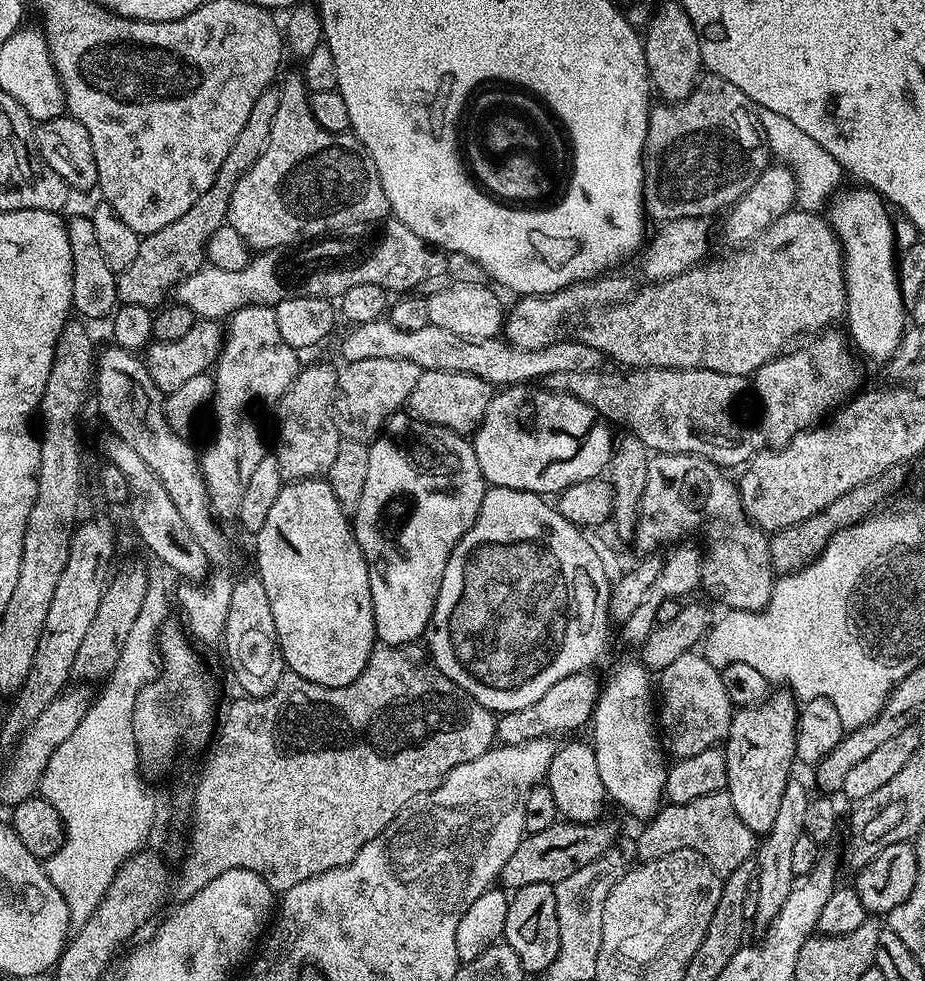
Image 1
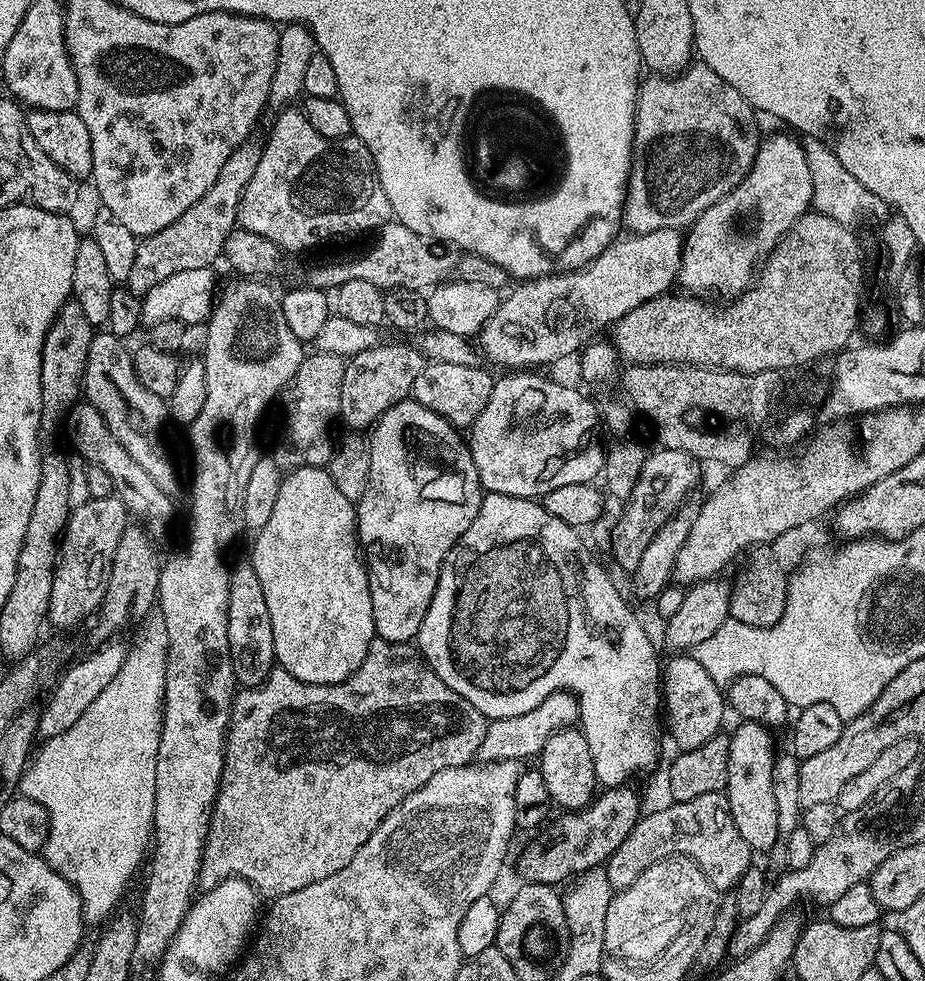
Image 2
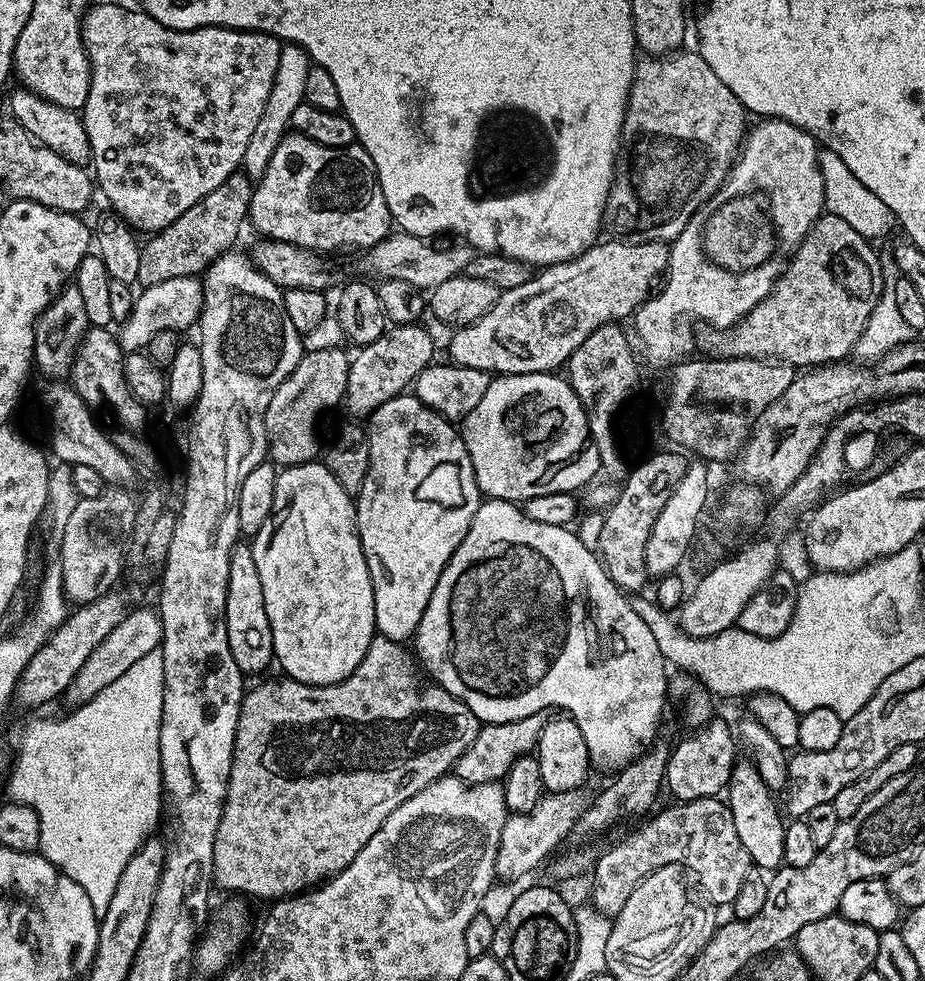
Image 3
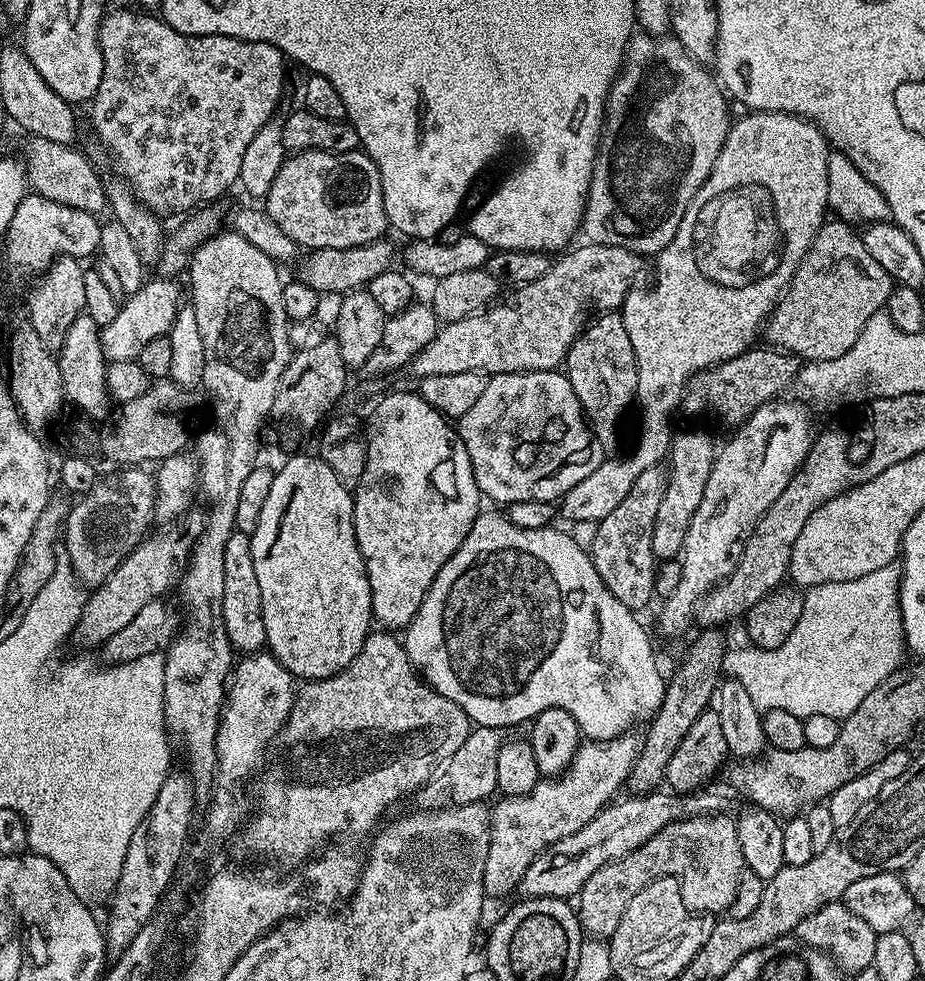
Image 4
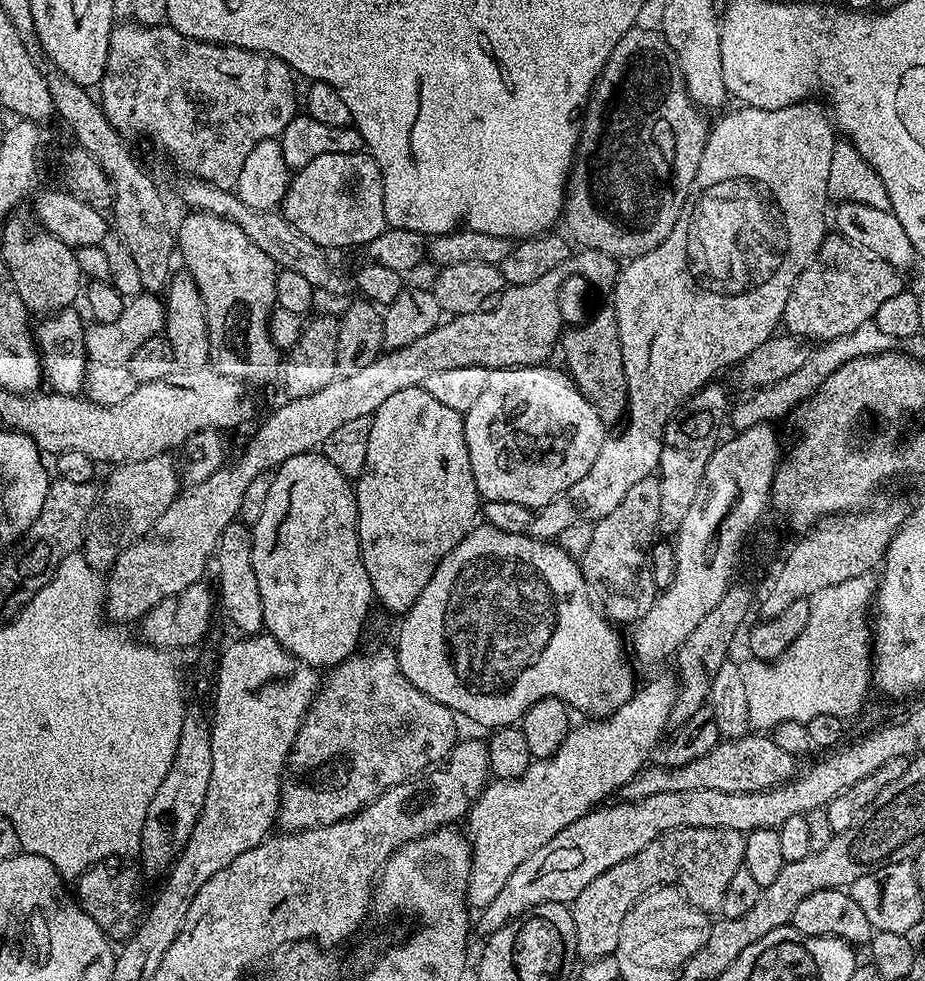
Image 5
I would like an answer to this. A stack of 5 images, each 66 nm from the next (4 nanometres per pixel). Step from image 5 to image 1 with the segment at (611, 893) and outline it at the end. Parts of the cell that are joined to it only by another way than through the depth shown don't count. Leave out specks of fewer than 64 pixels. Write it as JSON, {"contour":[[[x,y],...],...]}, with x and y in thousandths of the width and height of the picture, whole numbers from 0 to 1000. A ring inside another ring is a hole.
{"contour":[[[786,806],[763,809],[763,813],[750,813],[750,818],[741,820],[719,819],[693,844],[696,845],[688,856],[688,869],[693,878],[710,877],[717,873],[726,875],[735,871],[738,864],[745,864],[754,869],[748,870],[754,874],[762,873],[757,875],[776,891],[790,891],[801,888],[814,876],[819,864],[818,853],[806,838],[798,834]]]}

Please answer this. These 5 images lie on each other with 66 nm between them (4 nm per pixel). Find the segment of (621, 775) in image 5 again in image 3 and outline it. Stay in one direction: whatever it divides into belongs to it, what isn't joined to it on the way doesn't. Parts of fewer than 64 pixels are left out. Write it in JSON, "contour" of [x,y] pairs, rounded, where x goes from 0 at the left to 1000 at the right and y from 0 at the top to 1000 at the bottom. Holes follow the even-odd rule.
{"contour":[[[626,806],[592,807],[582,818],[582,822],[577,822],[577,826],[550,831],[549,837],[543,842],[543,854],[538,858],[536,891],[542,898],[562,897],[573,892],[588,876],[591,878],[606,863],[604,860],[617,850],[618,844],[621,848],[626,841],[627,832],[634,823],[634,815],[627,810]]]}

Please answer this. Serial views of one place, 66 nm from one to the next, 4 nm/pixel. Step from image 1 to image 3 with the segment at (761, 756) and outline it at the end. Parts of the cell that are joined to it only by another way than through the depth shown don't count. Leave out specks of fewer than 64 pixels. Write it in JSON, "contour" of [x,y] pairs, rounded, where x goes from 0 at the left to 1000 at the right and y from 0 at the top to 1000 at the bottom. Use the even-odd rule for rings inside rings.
{"contour":[[[801,774],[791,783],[791,792],[785,804],[785,819],[789,830],[794,830],[794,843],[806,871],[811,871],[814,882],[823,887],[839,887],[848,881],[849,833],[835,811],[830,799],[824,793],[812,774]],[[840,824],[840,825],[839,825]],[[844,832],[844,833],[843,833]],[[848,835],[848,836],[846,836]]]}

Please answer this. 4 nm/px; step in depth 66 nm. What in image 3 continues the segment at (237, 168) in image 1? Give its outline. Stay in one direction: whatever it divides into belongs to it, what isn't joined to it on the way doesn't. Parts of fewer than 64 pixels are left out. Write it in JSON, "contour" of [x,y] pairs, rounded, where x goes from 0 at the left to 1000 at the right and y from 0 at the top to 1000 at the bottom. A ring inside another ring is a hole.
{"contour":[[[256,173],[248,183],[240,186],[236,194],[227,194],[223,202],[210,206],[197,222],[188,222],[184,230],[174,236],[161,240],[151,254],[151,270],[149,286],[152,291],[179,287],[179,283],[188,283],[200,279],[216,279],[225,270],[252,252],[259,231],[268,224],[268,211],[272,205],[274,185]]]}

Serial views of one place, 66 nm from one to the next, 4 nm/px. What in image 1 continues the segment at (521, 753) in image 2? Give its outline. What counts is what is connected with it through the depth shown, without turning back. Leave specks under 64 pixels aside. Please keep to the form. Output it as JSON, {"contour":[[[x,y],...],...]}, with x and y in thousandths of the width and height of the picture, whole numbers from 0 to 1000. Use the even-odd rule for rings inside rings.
{"contour":[[[640,683],[612,687],[604,695],[599,695],[577,720],[568,720],[565,724],[551,724],[536,735],[536,754],[541,758],[568,758],[574,754],[587,754],[600,751],[600,746],[618,746],[637,737],[640,725],[644,722],[644,713],[649,709],[650,694],[644,694],[645,686]]]}

